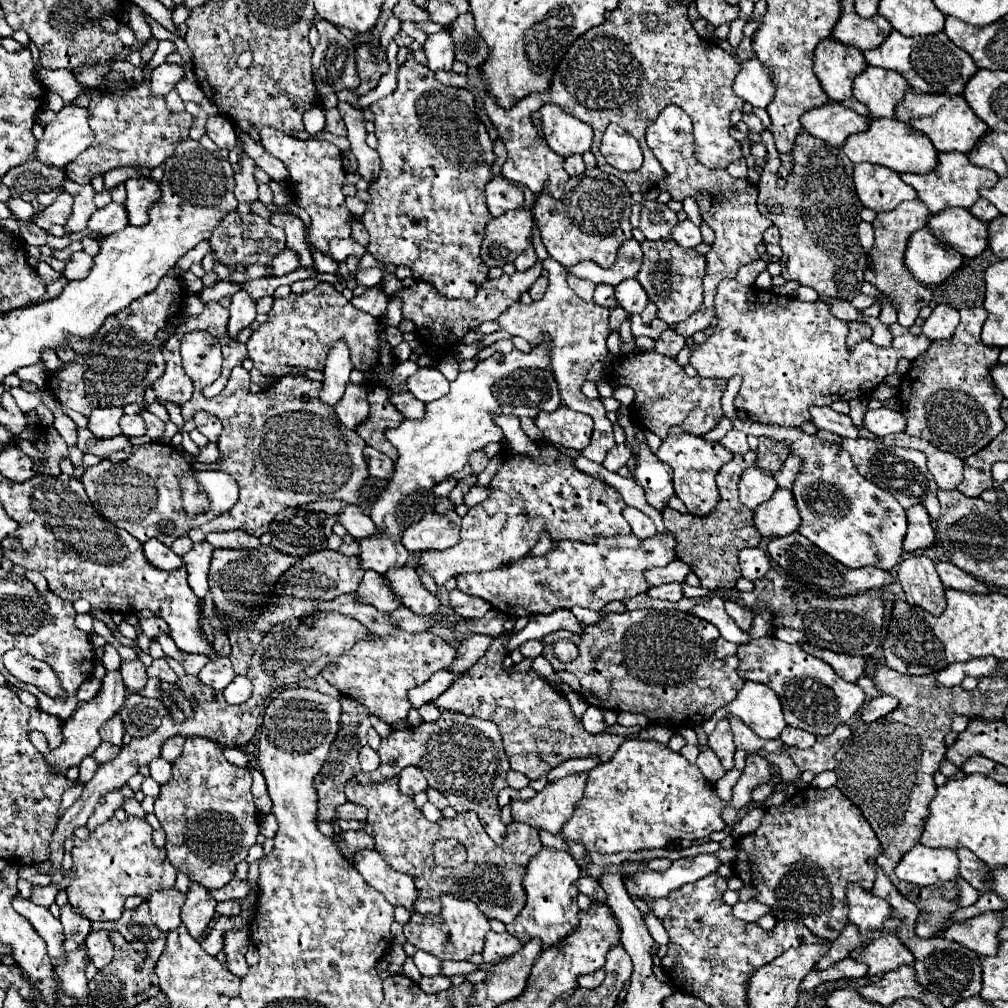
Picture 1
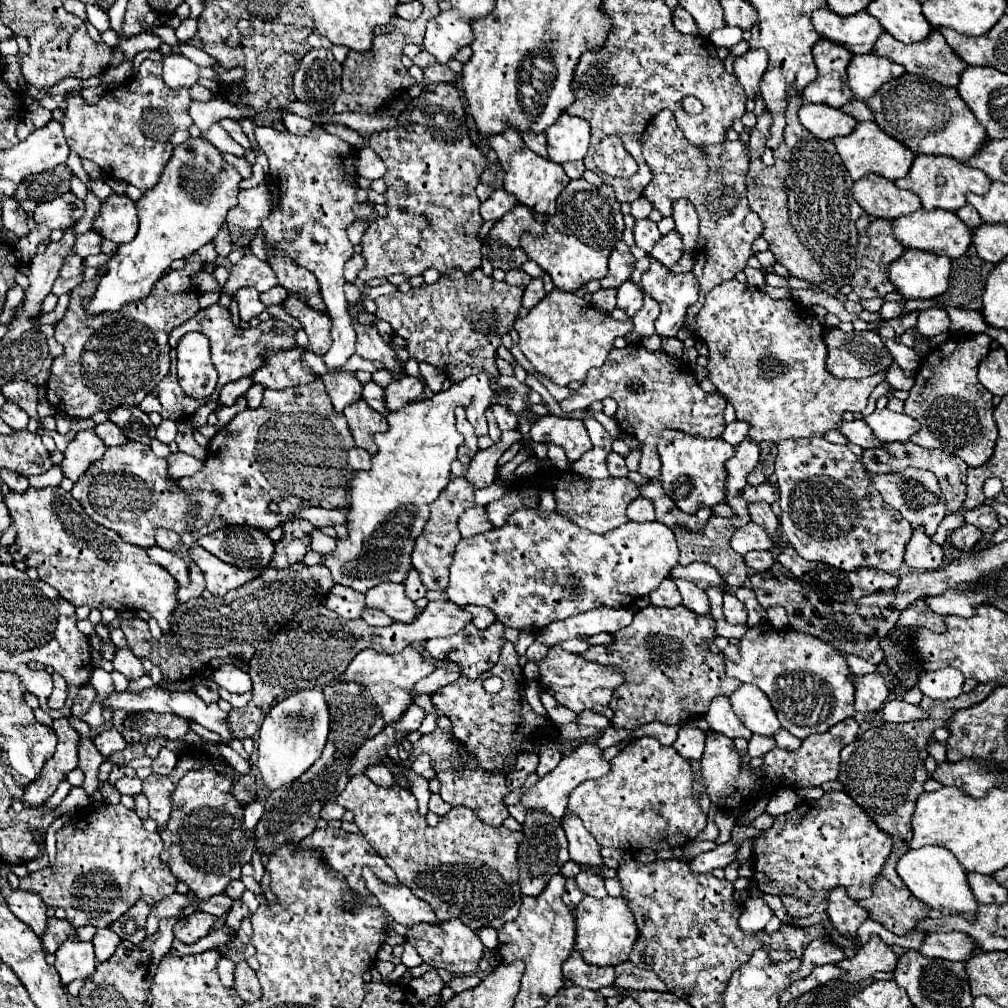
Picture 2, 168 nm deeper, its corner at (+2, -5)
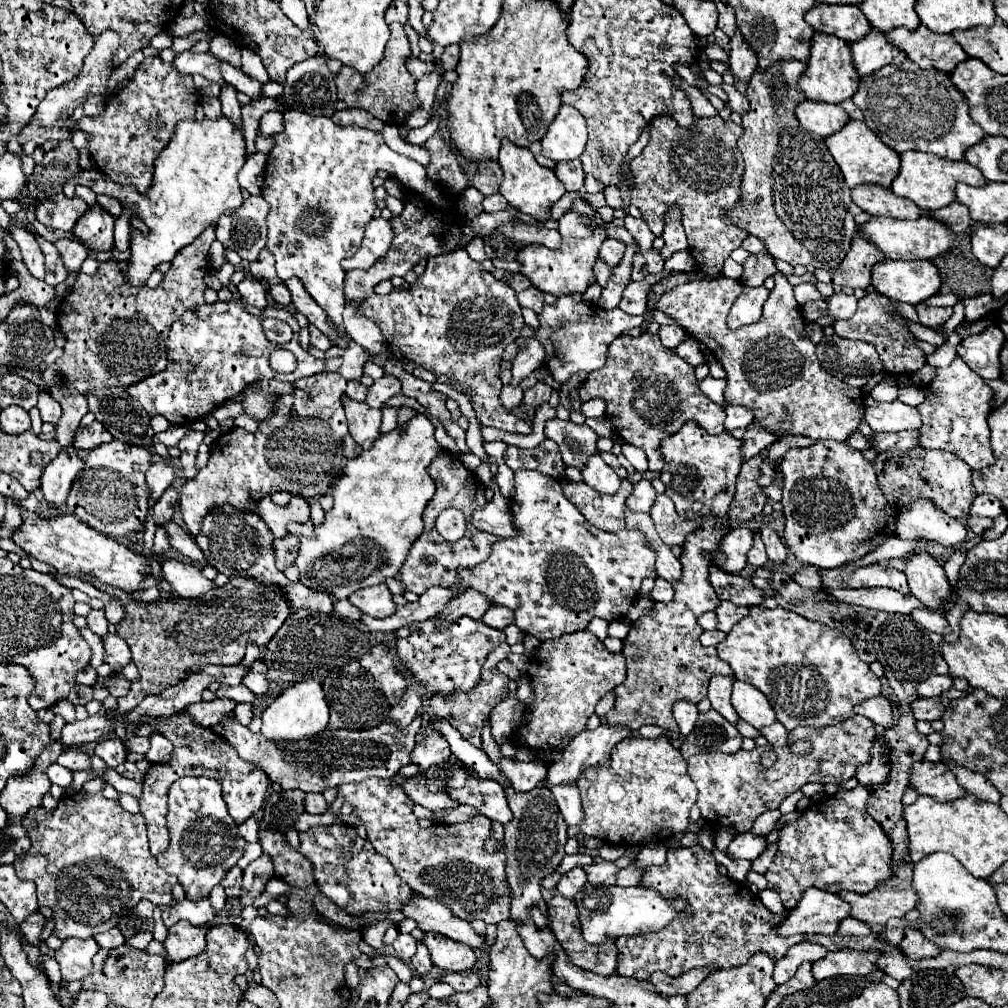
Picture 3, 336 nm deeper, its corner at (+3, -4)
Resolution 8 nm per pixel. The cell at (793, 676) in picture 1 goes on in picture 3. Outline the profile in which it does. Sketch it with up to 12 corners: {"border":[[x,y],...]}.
{"border":[[751,606],[717,646],[787,730],[881,694],[847,636]]}

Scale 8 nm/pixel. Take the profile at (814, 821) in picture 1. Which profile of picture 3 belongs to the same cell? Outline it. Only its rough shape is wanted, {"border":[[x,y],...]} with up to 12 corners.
{"border":[[855,786],[779,832],[765,872],[787,910],[811,886],[867,894],[893,844]]}

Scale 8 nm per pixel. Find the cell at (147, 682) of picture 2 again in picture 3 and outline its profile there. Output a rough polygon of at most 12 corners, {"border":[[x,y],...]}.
{"border":[[119,672],[111,674],[105,688],[113,698],[129,692],[129,682]]}

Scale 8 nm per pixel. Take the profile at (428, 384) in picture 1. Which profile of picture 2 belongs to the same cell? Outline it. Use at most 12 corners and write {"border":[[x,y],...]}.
{"border":[[402,377],[384,389],[386,411],[396,411],[422,399],[416,377]]}

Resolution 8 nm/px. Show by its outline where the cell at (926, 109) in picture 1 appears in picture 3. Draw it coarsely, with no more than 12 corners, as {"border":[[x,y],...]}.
{"border":[[911,60],[851,98],[897,152],[963,160],[985,138],[949,74]]}

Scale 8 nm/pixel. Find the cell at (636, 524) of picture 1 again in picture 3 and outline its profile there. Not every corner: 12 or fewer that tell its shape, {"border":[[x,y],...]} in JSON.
{"border":[[649,480],[633,484],[627,508],[651,512],[655,490]]}

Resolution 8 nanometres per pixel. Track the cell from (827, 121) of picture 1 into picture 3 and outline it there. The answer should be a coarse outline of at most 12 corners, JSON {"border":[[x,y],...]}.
{"border":[[801,102],[795,116],[823,138],[849,122],[839,104]]}

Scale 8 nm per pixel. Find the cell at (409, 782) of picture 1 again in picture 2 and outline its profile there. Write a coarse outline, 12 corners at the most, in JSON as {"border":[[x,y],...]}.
{"border":[[430,757],[414,759],[412,771],[424,779],[436,777]]}

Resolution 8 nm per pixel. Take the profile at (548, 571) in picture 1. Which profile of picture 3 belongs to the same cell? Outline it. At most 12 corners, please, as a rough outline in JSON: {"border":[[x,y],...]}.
{"border":[[515,472],[515,538],[449,590],[537,640],[623,618],[657,552]]}

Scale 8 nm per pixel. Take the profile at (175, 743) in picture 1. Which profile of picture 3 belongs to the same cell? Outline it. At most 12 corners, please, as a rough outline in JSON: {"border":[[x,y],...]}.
{"border":[[133,736],[125,742],[135,754],[147,754],[149,736]]}

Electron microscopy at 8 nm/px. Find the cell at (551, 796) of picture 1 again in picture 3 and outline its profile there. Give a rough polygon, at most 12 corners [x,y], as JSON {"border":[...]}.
{"border":[[583,730],[547,768],[543,786],[575,784],[587,768],[607,764],[631,732]]}

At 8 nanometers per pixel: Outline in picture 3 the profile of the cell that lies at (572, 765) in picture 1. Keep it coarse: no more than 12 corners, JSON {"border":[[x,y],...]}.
{"border":[[644,725],[636,736],[656,738],[667,731],[655,725]]}

